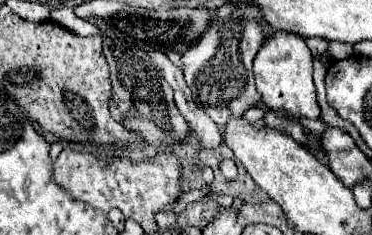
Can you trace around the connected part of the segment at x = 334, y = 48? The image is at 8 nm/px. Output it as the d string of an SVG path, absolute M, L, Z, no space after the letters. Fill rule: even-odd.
M336 41L329 42L327 50L335 59L345 59L354 54L352 45Z

